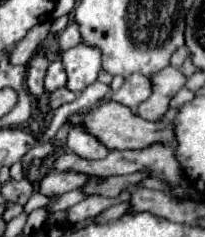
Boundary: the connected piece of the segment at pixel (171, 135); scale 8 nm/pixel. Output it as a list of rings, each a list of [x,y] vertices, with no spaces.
[[[107,101],[107,103],[101,103],[97,109],[93,109],[91,113],[87,115],[73,115],[71,117],[71,123],[83,123],[87,127],[89,133],[93,133],[99,141],[103,141],[109,149],[119,149],[119,151],[125,151],[125,149],[145,149],[153,143],[163,143],[163,145],[171,145],[171,147],[177,147],[177,139],[175,139],[175,125],[171,121],[147,121],[143,117],[139,117],[133,109],[121,105],[121,103],[115,103],[115,101]]]

